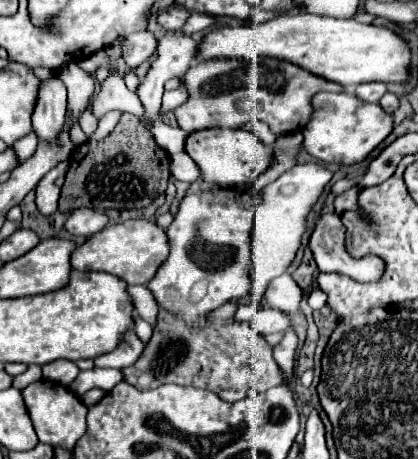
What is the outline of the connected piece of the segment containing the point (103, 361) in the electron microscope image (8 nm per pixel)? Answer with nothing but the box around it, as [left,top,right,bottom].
[94,332,144,368]

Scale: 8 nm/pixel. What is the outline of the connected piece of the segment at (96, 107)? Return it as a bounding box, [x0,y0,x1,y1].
[92,72,146,124]

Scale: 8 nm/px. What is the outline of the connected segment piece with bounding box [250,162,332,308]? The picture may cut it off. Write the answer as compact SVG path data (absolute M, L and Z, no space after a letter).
M304 162L296 164L286 170L278 180L268 184L260 192L260 202L256 204L256 218L252 228L252 272L250 272L250 300L256 308L264 304L266 286L276 276L284 274L286 268L292 264L302 236L306 232L306 216L322 196L326 184L330 182L332 172L318 164L318 162Z

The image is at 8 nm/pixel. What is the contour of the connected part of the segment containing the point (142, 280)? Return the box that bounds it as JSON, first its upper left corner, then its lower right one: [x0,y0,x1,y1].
[72,218,170,286]

